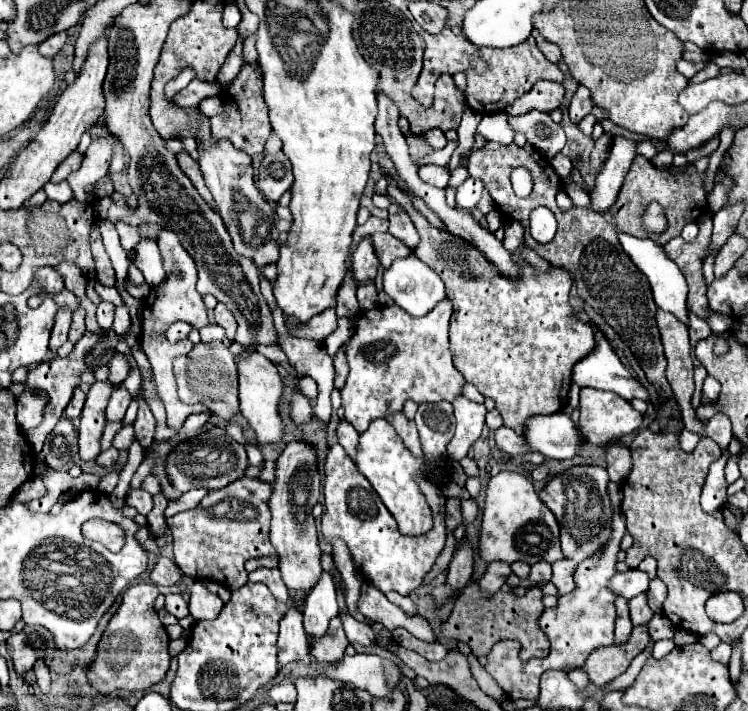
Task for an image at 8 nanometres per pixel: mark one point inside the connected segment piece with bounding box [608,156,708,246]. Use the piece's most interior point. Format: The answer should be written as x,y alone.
679,191

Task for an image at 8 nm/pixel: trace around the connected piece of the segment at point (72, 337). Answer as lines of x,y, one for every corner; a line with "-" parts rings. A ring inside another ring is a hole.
76,310
74,312
72,326
70,326
70,332
68,332
68,340
70,342
78,342
82,338
82,334
86,332
86,328
84,328
84,316
86,316
84,310

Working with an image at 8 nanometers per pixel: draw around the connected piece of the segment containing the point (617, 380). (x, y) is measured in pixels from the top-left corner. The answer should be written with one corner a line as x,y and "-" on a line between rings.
596,326
592,328
596,334
596,346
588,356
584,356
574,366
572,382
578,384
580,388
588,386
588,388
614,392
622,396
624,400
632,400
632,398
648,400
648,390
630,376
630,372
624,368
620,358
614,354
604,334

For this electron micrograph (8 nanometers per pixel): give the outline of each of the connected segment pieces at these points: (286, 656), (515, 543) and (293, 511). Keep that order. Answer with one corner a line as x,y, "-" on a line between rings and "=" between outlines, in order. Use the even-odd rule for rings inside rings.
290,604
290,610
280,622
280,636
278,636
278,672
292,662
308,662
308,634
302,626
302,612
=
504,470
492,476
486,488
482,528
478,538
478,554
484,562
502,560
512,564
516,560
524,560
528,564
536,564
536,552
546,552
552,564
564,560
564,554
560,550
560,538
558,538
558,522
554,514
542,504
532,482
524,474
=
290,442
276,460
276,482
270,498
272,530
270,542
280,556
280,574
288,588
288,600
296,606
304,604
304,594
320,580
320,546
312,508
320,496
320,474
316,468
316,452
304,442

